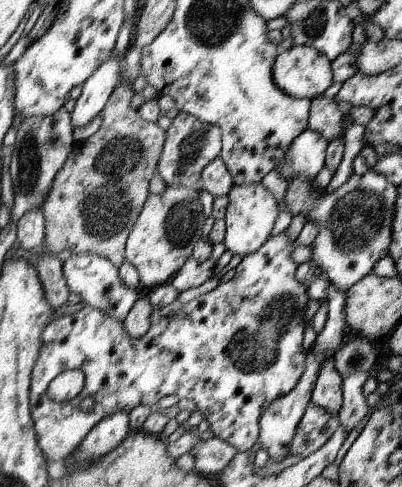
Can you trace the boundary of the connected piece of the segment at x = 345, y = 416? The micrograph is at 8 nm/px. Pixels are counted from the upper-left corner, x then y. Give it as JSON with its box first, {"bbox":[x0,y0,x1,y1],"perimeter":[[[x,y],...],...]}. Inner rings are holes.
{"bbox":[337,371,370,434],"perimeter":[[[356,371],[352,376],[344,377],[344,404],[337,417],[339,419],[339,425],[342,425],[344,431],[348,434],[355,432],[358,428],[358,423],[368,415],[369,407],[364,398],[364,393],[362,393],[362,389],[370,377],[370,371]]]}

